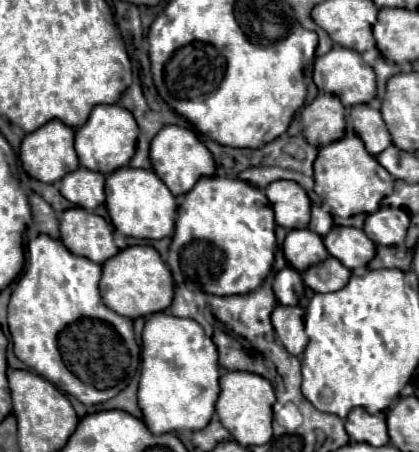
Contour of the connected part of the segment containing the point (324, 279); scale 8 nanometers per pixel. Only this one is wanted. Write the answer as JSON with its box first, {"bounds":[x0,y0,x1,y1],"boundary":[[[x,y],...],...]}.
{"bounds":[302,257,350,293],"boundary":[[[328,257],[326,261],[308,267],[302,277],[304,285],[308,285],[314,293],[330,293],[342,289],[348,283],[350,275],[350,269],[340,265],[340,261],[336,261],[334,257]]]}

